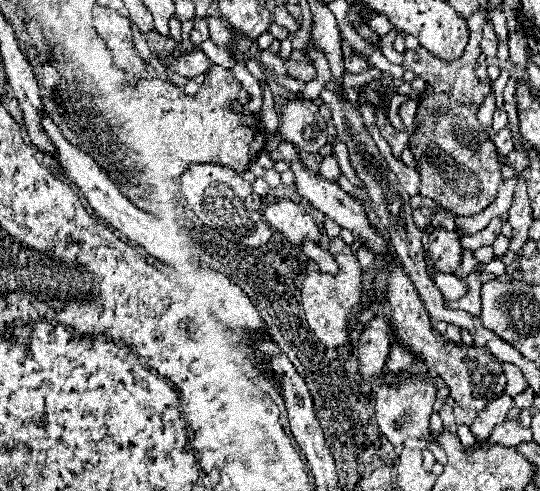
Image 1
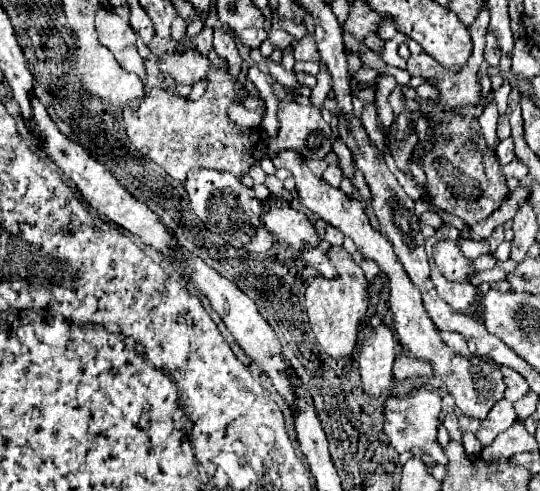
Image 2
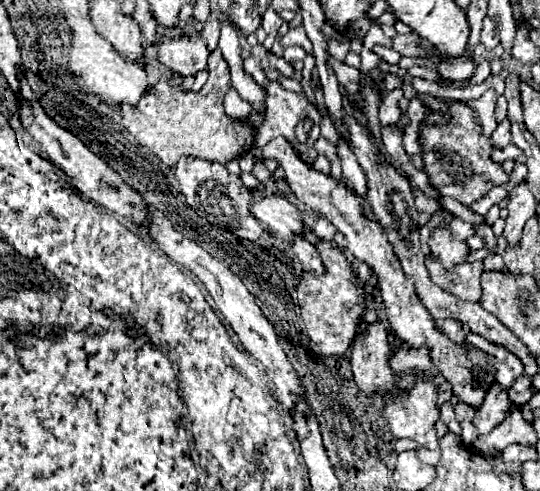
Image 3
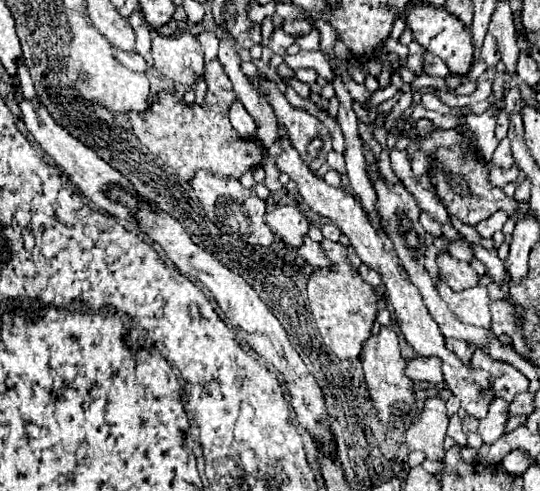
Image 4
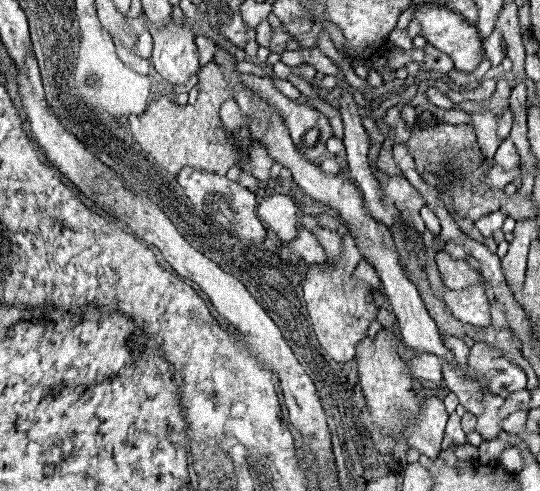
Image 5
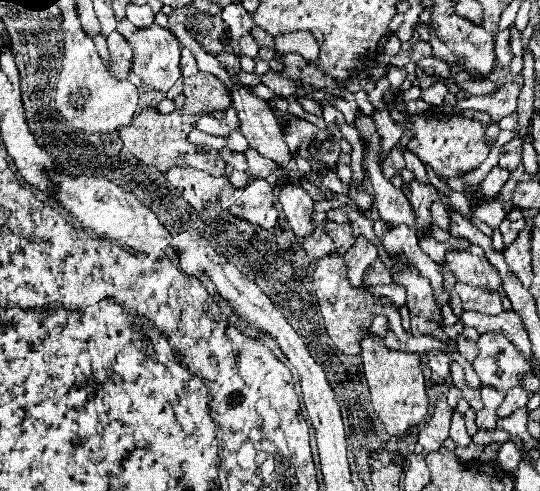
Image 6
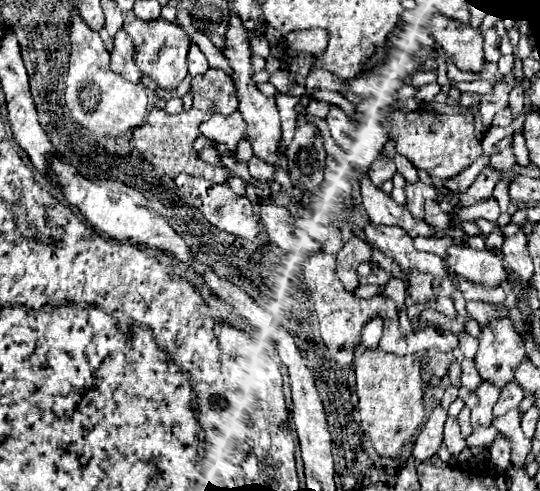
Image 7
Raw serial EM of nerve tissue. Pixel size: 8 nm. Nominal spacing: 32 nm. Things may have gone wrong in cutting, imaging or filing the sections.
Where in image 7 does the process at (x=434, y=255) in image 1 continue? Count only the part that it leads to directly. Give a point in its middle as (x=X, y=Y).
(x=482, y=267)

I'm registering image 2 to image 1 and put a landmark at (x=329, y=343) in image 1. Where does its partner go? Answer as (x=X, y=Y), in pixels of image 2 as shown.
(x=333, y=350)

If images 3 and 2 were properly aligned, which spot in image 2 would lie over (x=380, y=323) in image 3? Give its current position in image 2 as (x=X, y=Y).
(x=387, y=327)

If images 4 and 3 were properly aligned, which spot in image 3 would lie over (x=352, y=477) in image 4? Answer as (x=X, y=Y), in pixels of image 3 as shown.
(x=334, y=461)

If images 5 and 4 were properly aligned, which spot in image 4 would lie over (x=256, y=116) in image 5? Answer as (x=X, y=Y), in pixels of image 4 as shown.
(x=263, y=121)

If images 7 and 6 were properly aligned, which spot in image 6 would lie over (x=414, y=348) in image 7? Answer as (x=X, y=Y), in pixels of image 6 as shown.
(x=416, y=348)

